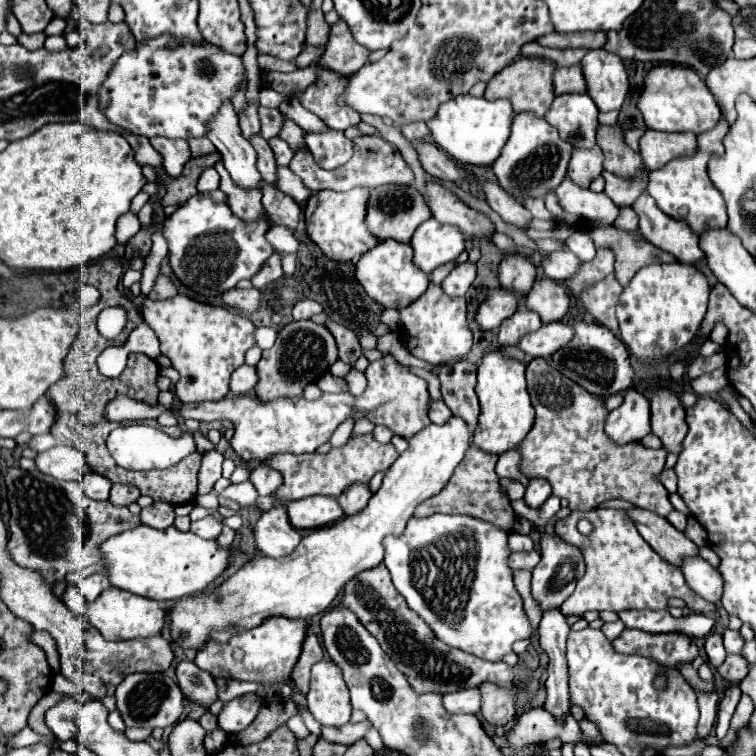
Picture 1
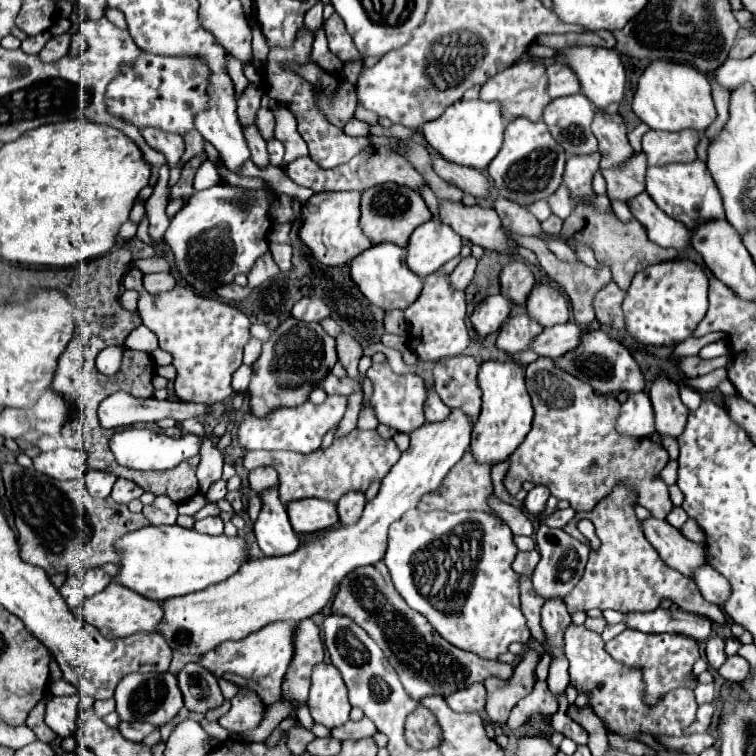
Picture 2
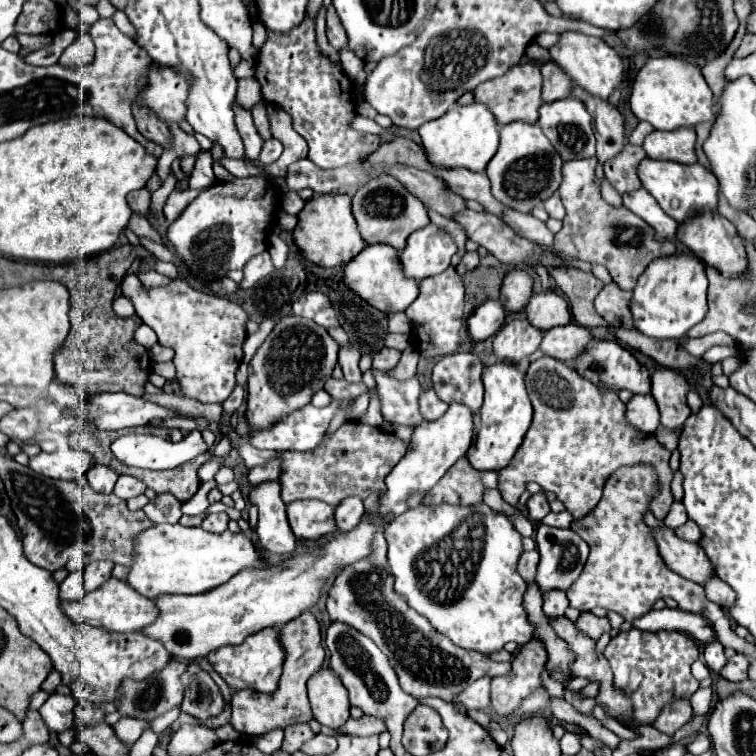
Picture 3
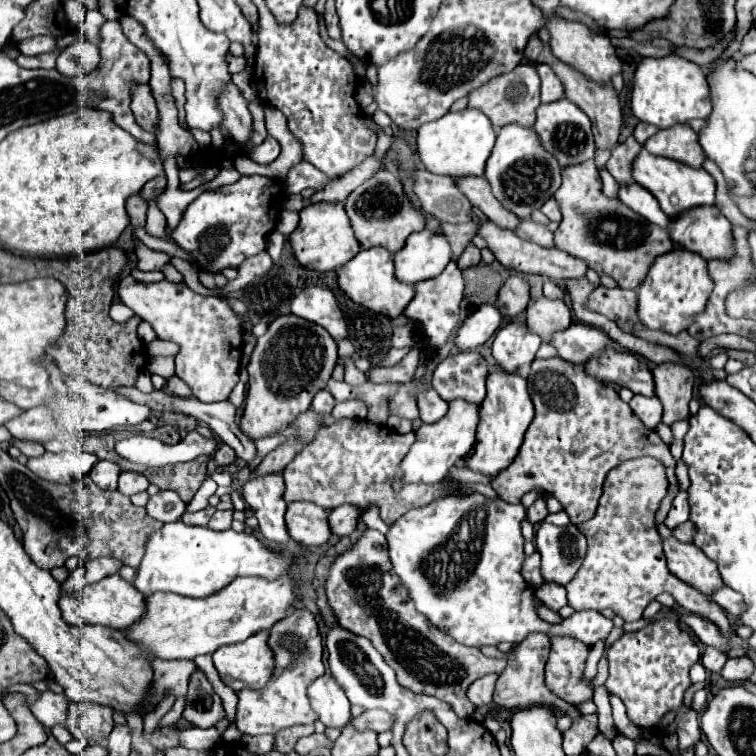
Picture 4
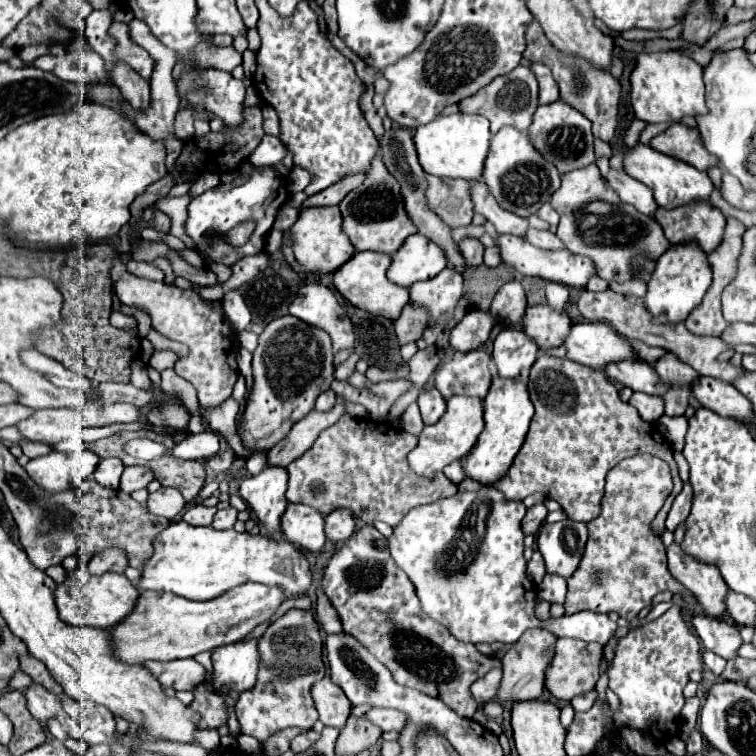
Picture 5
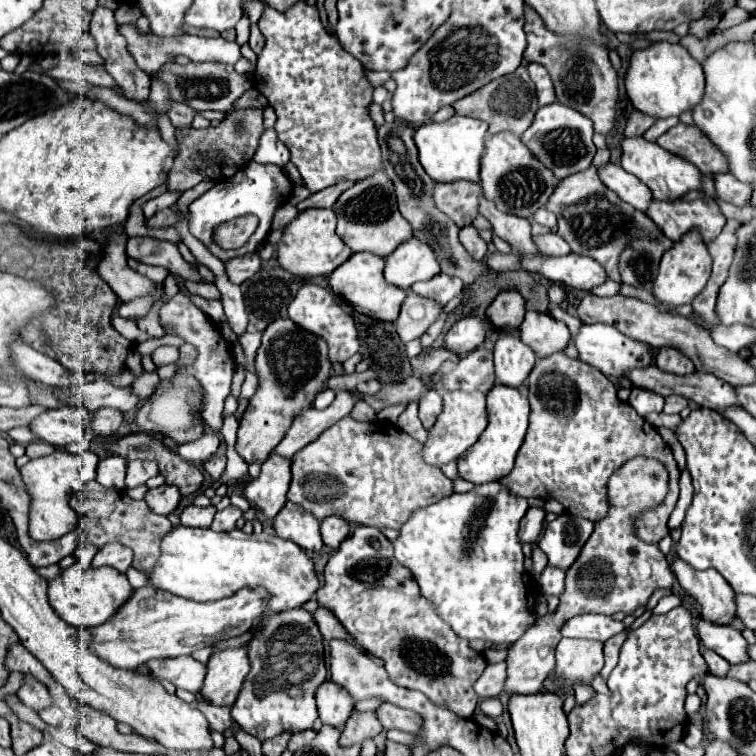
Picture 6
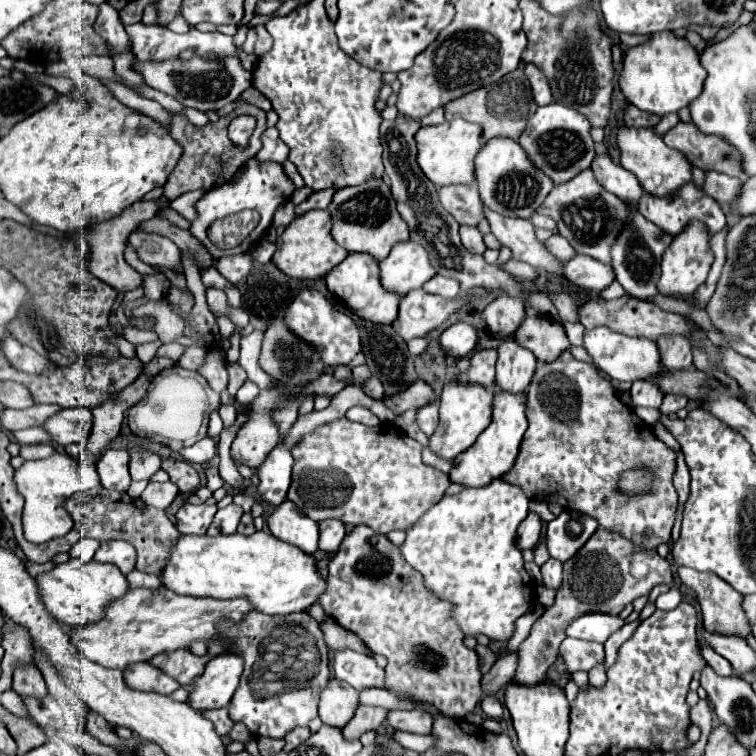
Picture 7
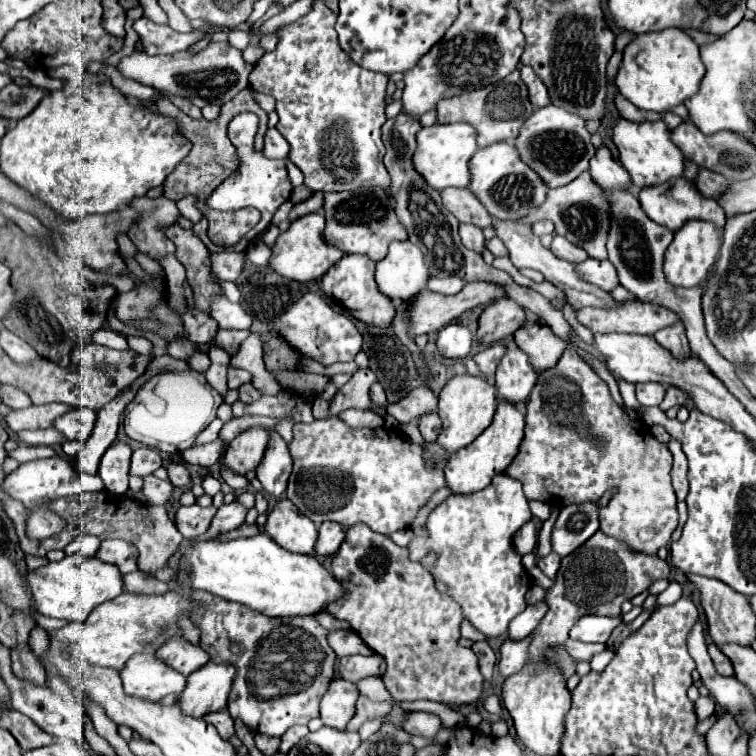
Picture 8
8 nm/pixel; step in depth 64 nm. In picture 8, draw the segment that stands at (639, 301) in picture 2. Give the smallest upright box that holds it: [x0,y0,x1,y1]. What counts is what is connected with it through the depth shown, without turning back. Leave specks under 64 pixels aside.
[664,220,722,286]

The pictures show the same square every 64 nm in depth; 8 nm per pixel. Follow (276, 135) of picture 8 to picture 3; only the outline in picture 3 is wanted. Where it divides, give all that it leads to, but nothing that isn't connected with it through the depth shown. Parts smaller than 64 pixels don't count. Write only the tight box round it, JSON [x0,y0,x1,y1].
[260,138,282,164]

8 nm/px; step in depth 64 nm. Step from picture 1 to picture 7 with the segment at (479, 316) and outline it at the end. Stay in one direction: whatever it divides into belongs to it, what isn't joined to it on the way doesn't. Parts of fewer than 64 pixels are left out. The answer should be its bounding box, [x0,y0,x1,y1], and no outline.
[440,322,478,358]

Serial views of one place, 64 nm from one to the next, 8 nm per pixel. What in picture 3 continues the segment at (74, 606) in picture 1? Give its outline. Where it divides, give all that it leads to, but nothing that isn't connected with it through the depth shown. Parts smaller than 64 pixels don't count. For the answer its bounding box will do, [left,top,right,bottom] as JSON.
[60,570,84,602]

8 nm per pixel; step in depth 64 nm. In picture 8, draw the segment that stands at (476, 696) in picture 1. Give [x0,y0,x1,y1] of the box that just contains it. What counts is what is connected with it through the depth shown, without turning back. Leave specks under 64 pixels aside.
[498,636,532,676]

